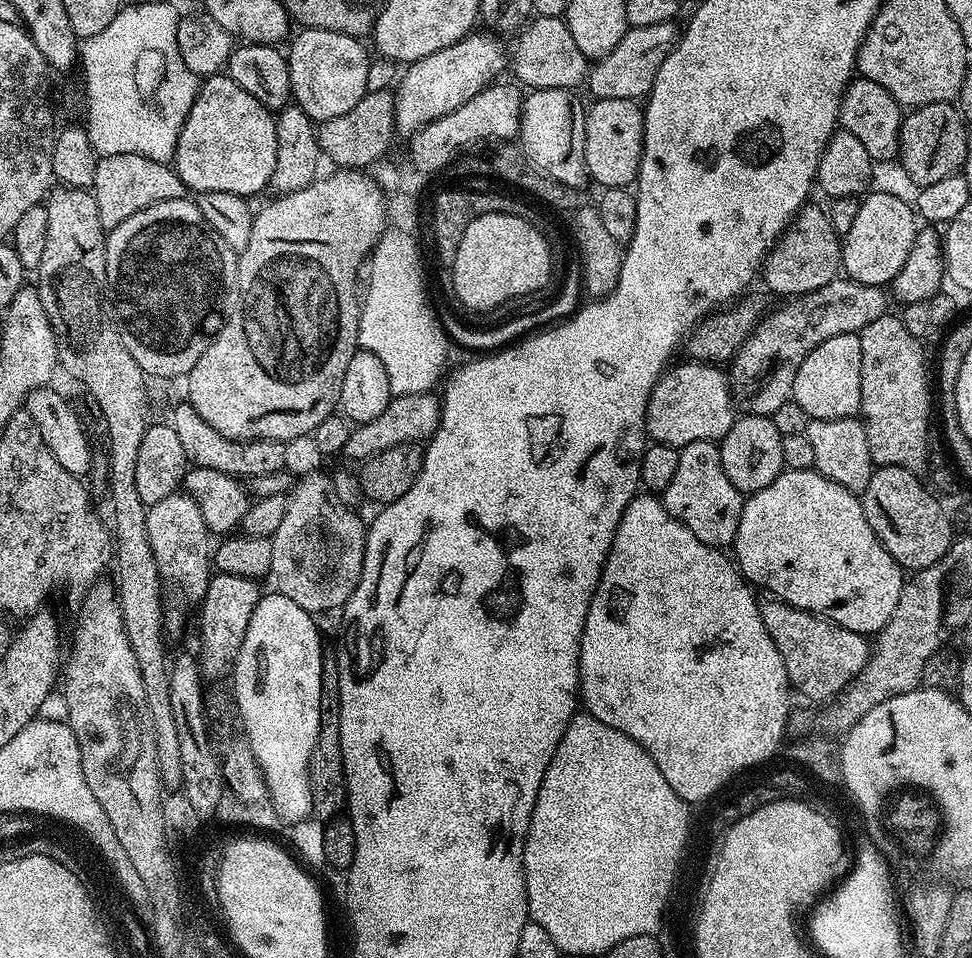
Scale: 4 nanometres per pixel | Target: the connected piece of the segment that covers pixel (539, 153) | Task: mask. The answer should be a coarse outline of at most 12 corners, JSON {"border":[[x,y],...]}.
{"border":[[567,88],[531,89],[518,144],[538,171],[580,190],[586,108]]}

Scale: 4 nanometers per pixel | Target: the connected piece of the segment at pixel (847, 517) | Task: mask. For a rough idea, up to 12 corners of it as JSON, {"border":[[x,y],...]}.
{"border":[[785,470],[744,501],[749,585],[876,634],[906,583],[857,493]]}

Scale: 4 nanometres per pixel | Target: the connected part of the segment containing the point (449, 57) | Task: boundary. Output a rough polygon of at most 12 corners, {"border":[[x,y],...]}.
{"border":[[469,34],[407,65],[396,130],[411,138],[497,79],[504,48]]}

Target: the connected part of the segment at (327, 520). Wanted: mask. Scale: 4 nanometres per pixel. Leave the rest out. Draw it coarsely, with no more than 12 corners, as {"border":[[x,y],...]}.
{"border":[[301,475],[270,537],[275,591],[313,614],[362,578],[365,521]]}

